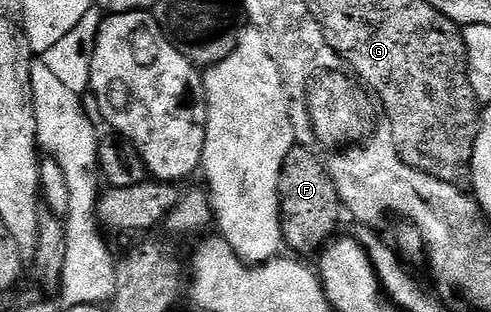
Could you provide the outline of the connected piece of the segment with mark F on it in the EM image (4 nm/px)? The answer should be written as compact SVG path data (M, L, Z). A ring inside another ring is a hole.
M293 146L286 156L280 177L280 223L285 247L289 251L292 249L291 253L296 256L323 251L337 233L340 214L342 203L334 188L334 180L328 175L328 167L305 146Z

